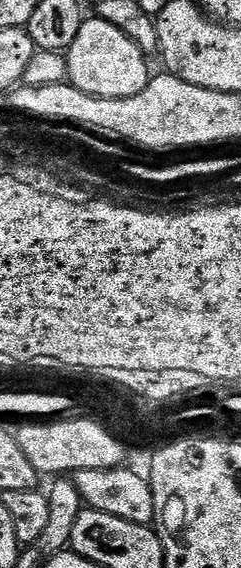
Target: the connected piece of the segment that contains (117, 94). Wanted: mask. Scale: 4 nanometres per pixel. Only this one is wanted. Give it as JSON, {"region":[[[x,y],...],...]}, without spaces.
{"region":[[[94,17],[84,18],[73,45],[65,52],[67,79],[81,93],[89,93],[98,99],[124,99],[133,97],[145,89],[153,77],[147,72],[148,56],[143,55],[125,33]]]}

